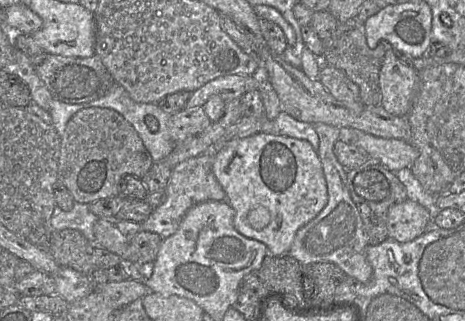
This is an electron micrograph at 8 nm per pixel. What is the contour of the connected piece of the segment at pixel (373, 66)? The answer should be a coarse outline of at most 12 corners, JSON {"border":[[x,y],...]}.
{"border":[[339,23],[323,40],[322,64],[345,72],[363,104],[381,106],[387,50],[368,47],[364,23]]}

